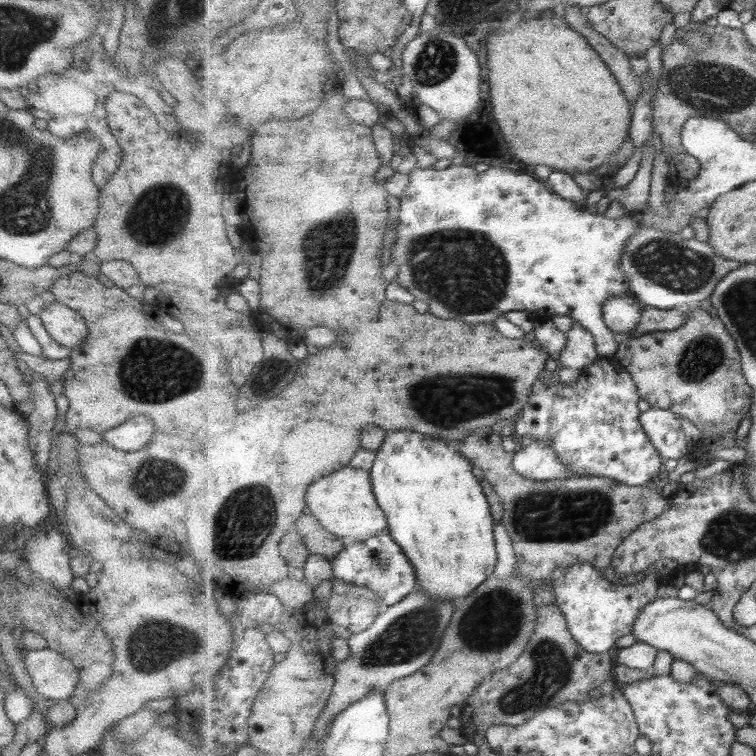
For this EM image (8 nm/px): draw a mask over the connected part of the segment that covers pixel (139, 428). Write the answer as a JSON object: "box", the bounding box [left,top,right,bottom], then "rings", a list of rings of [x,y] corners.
{"box":[101,415,155,452],"rings":[[[133,415],[119,426],[101,432],[103,441],[120,451],[133,452],[143,448],[155,432],[154,423],[143,415]]]}

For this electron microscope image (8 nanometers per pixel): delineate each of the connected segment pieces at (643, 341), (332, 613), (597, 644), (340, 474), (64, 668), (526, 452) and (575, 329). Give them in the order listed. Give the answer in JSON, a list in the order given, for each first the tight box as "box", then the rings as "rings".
[{"box":[614,306,753,436],"rings":[[[696,306],[687,312],[687,323],[675,331],[649,332],[641,337],[625,338],[614,357],[627,367],[639,387],[642,399],[648,401],[651,407],[672,410],[679,417],[689,419],[704,436],[735,431],[753,406],[753,387],[743,373],[742,354],[737,341],[727,331],[725,323],[718,316],[711,316],[707,309]]]},{"box":[328,581,383,634],"rings":[[[338,581],[329,600],[328,616],[343,634],[357,634],[374,624],[383,611],[373,590]]]},{"box":[551,564,660,654],"rings":[[[573,564],[566,574],[551,582],[557,607],[566,616],[575,640],[585,650],[599,654],[614,652],[617,640],[633,632],[638,617],[657,599],[659,590],[657,579],[660,571],[657,569],[655,573],[646,573],[647,576],[641,582],[622,586],[607,580],[604,572],[594,564]]]},{"box":[306,465,388,546],"rings":[[[349,465],[311,483],[306,494],[307,506],[327,531],[339,537],[346,546],[380,536],[388,529],[387,515],[375,497],[371,473]]]},{"box":[23,647,79,702],"rings":[[[49,647],[25,651],[23,664],[41,699],[63,702],[79,680],[78,671],[69,658]]]},{"box":[513,440,573,481],"rings":[[[541,440],[521,447],[514,455],[513,466],[525,478],[536,481],[565,479],[573,475],[559,458],[557,450]]]},{"box":[558,321,599,369],"rings":[[[575,321],[567,333],[567,348],[558,356],[562,368],[584,369],[599,359],[596,341],[589,329]]]}]

